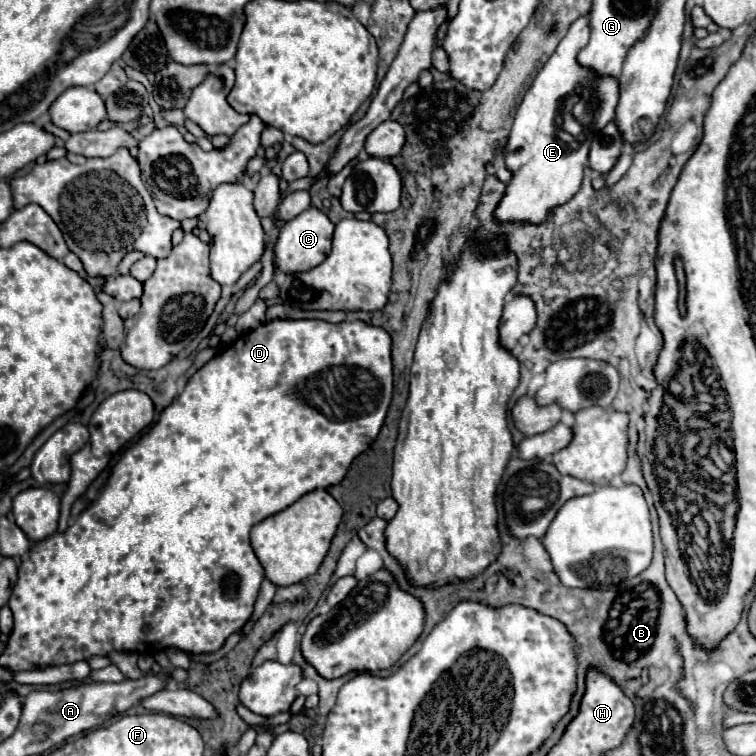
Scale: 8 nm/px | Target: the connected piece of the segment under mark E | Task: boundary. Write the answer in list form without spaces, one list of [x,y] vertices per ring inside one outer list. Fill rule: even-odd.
[[[580,17],[570,25],[566,37],[558,43],[554,55],[536,75],[522,105],[518,107],[514,127],[508,137],[506,157],[504,157],[506,167],[514,171],[514,179],[508,183],[506,195],[496,209],[498,221],[542,223],[548,217],[548,211],[552,207],[566,203],[580,189],[582,171],[588,163],[590,141],[574,141],[574,135],[570,135],[570,131],[566,131],[562,123],[556,123],[556,109],[568,93],[590,83],[598,99],[598,109],[594,111],[596,131],[602,131],[610,121],[616,119],[616,105],[620,97],[618,79],[610,75],[600,77],[592,69],[582,67],[576,59],[578,51],[586,45],[586,39],[588,39],[586,17]],[[590,75],[592,75],[592,81],[590,81]],[[594,77],[598,77],[598,81]]]

